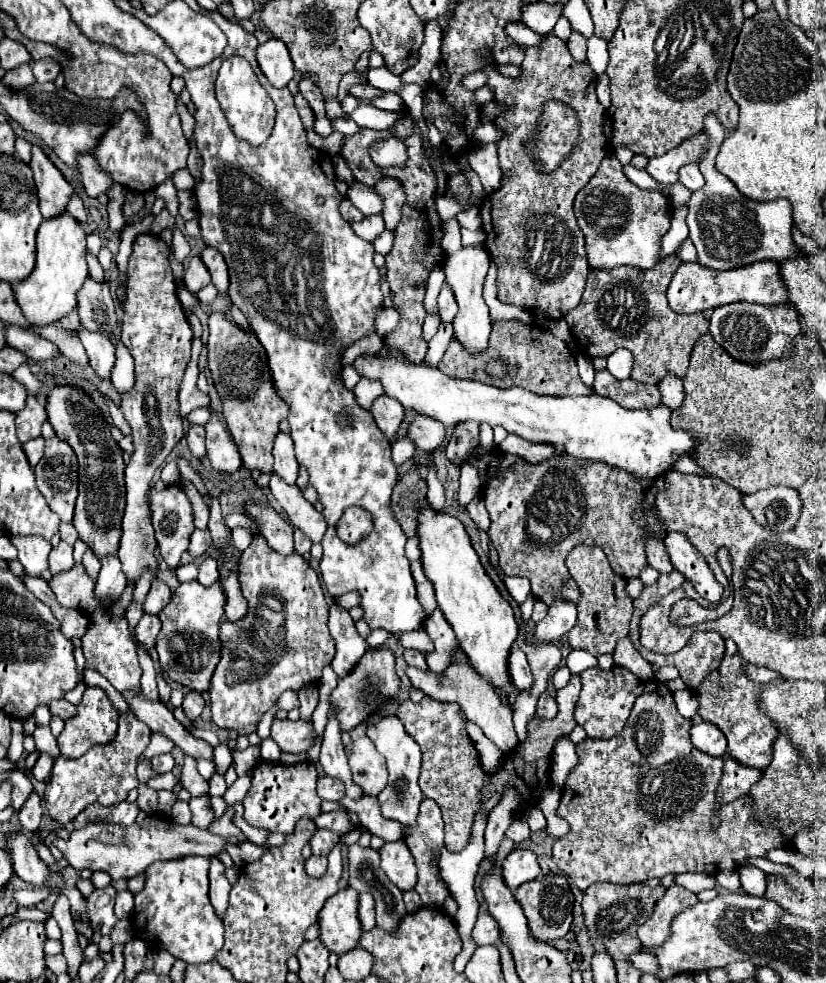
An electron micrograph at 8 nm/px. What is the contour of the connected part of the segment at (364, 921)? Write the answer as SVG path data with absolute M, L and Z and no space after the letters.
M359 895L359 923L361 923L361 931L369 931L375 927L375 903L371 901L371 895Z

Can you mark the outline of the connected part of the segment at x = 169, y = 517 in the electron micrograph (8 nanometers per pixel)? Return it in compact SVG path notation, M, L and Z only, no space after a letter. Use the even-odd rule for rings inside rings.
M167 485L165 489L157 491L157 489L151 489L149 491L149 509L151 509L151 523L153 523L153 529L155 529L155 539L157 539L157 549L163 557L163 561L175 569L179 565L179 559L181 555L187 551L189 547L189 537L191 533L195 531L195 525L193 525L193 507L191 507L191 501L189 497L185 495L183 487L181 485Z

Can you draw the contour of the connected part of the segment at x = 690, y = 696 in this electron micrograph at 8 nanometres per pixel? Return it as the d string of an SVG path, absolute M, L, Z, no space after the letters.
M683 689L683 691L675 691L673 693L673 699L675 699L675 705L679 713L685 717L685 719L695 719L697 717L697 709L699 709L699 703L697 697L695 697L695 691L691 689Z

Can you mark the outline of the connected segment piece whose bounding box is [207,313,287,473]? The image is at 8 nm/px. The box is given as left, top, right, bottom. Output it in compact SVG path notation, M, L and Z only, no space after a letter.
M211 313L207 327L211 379L223 399L223 419L239 449L243 467L249 471L259 469L269 473L273 471L271 445L275 441L275 433L279 431L279 421L287 417L287 407L283 401L277 401L271 389L271 375L267 373L267 355L263 353L263 345L259 345L259 339L253 333L241 331L223 313Z

